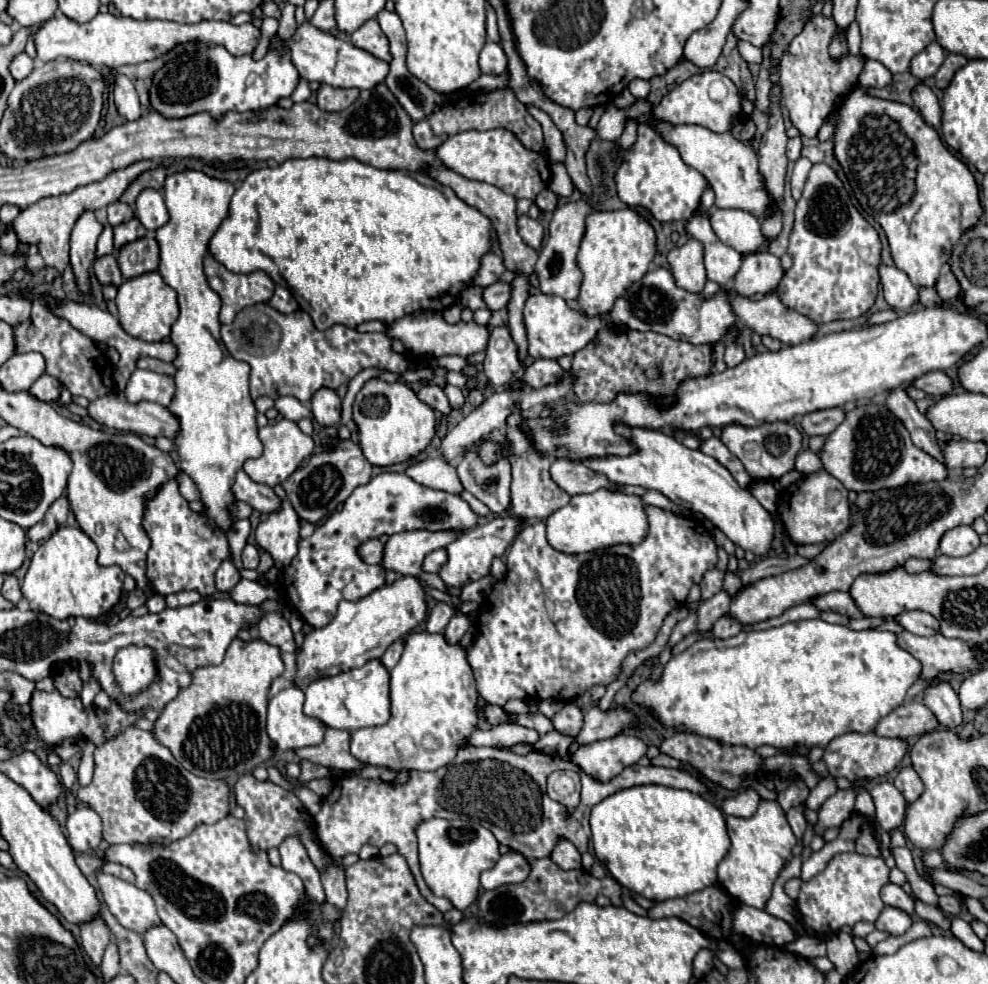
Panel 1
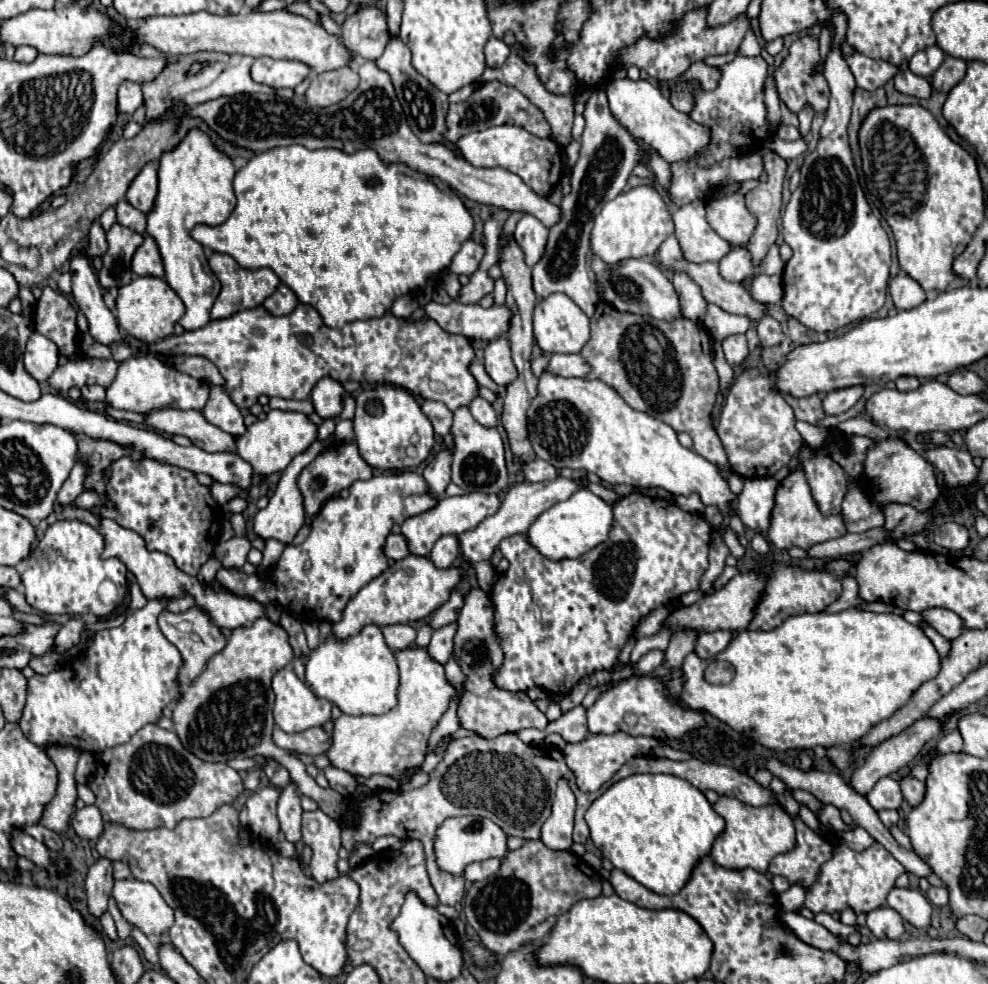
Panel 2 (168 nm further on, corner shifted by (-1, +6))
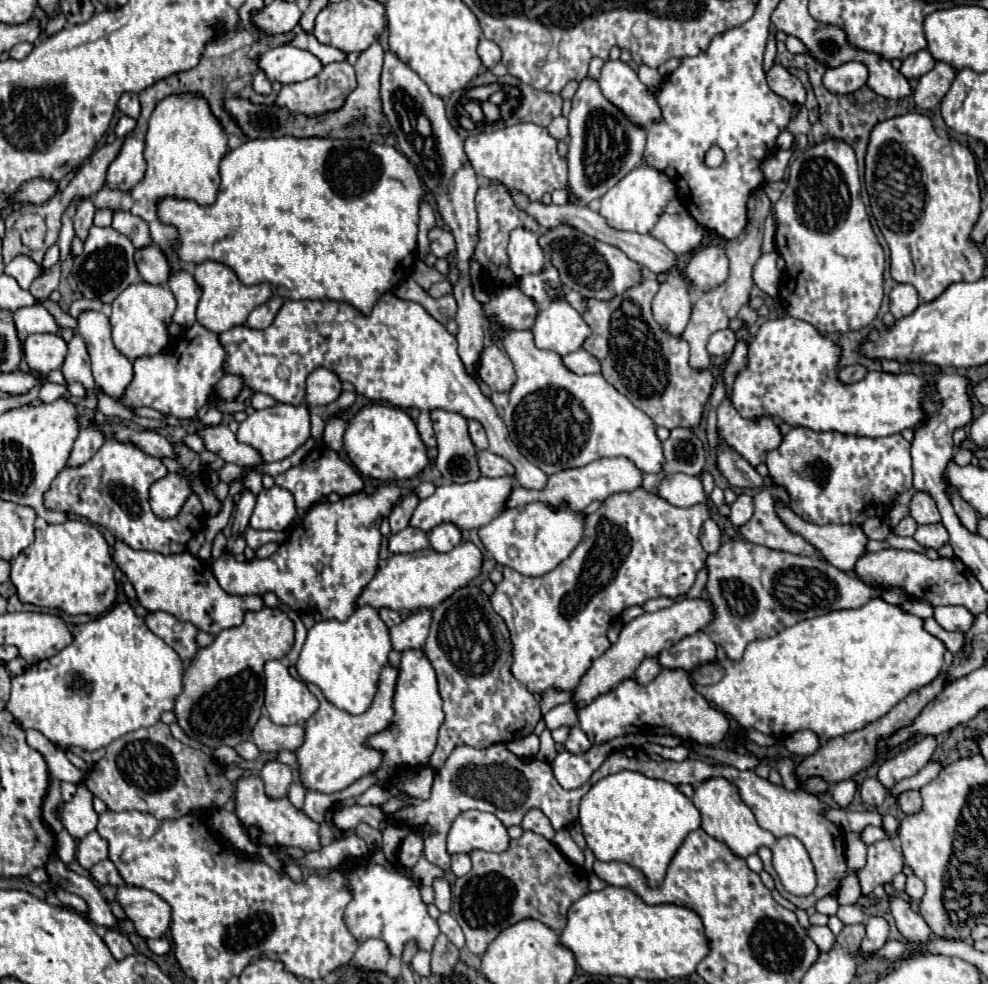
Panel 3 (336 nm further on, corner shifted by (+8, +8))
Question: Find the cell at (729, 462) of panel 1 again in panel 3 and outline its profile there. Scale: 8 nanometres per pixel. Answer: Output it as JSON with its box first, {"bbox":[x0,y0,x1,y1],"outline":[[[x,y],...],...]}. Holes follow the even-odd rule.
{"bbox":[583,278,713,428],"outline":[[[643,278],[635,288],[607,302],[589,298],[589,310],[583,314],[593,334],[583,348],[599,358],[603,378],[613,384],[633,406],[643,410],[655,426],[695,428],[701,420],[703,406],[713,390],[711,370],[693,370],[689,366],[689,344],[679,336],[669,336],[651,314],[651,300],[659,290],[657,280]]]}

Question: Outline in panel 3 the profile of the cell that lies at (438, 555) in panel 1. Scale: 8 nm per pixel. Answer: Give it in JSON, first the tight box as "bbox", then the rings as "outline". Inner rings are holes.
{"bbox":[429,524,463,552],"outline":[[[439,524],[429,532],[431,548],[437,552],[449,552],[463,540],[461,528],[457,524]]]}

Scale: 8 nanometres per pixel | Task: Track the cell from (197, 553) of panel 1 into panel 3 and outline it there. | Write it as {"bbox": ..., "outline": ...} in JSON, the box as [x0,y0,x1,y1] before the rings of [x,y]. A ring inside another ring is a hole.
{"bbox":[43,440,204,554],"outline":[[[105,440],[105,444],[97,450],[97,454],[89,462],[85,462],[81,466],[73,466],[73,468],[63,468],[59,472],[59,476],[55,476],[55,480],[51,482],[49,490],[43,494],[43,502],[45,502],[47,510],[77,514],[77,516],[87,518],[93,524],[105,526],[117,540],[125,542],[133,550],[151,550],[151,552],[159,552],[159,554],[181,554],[181,552],[185,552],[191,536],[203,529],[201,526],[204,520],[204,509],[201,506],[201,500],[193,494],[175,518],[159,520],[149,508],[149,486],[155,480],[163,478],[165,474],[167,474],[167,468],[163,466],[163,462],[155,460],[153,456],[147,456],[145,452],[139,452],[139,448],[135,448],[135,444],[119,444],[119,440]],[[67,470],[77,470],[77,474],[67,478]],[[73,480],[85,482],[85,488],[79,492],[71,492],[69,484]]]}

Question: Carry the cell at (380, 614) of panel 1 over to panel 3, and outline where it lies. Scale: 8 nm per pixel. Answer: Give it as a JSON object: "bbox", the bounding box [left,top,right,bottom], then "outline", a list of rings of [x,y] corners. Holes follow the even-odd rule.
{"bbox":[357,540,483,610],"outline":[[[463,540],[451,552],[435,552],[431,548],[391,556],[375,574],[375,578],[367,584],[365,592],[359,596],[357,606],[369,604],[373,608],[393,608],[393,610],[429,610],[441,604],[451,592],[467,586],[473,578],[479,576],[483,564],[481,550]]]}

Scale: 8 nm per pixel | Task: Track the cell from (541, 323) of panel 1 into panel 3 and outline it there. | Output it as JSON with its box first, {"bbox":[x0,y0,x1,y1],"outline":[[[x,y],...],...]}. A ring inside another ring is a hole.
{"bbox":[531,300,591,356],"outline":[[[567,300],[543,306],[531,330],[535,334],[537,348],[551,350],[561,356],[579,350],[591,336],[591,328]]]}

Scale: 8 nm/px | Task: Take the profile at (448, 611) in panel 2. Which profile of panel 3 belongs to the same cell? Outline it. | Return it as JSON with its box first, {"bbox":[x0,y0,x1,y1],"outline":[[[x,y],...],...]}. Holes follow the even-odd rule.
{"bbox":[389,610,431,652],"outline":[[[421,610],[421,612],[411,614],[399,626],[391,628],[389,636],[391,636],[393,650],[397,650],[397,652],[421,650],[427,634],[429,634],[429,624],[431,624],[431,612]]]}

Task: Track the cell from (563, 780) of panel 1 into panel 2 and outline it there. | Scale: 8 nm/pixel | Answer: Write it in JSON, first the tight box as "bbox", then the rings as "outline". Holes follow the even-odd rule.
{"bbox":[542,778,576,852],"outline":[[[560,778],[558,790],[552,802],[552,814],[542,826],[542,842],[550,850],[570,852],[572,850],[572,830],[574,830],[576,796],[566,778]]]}

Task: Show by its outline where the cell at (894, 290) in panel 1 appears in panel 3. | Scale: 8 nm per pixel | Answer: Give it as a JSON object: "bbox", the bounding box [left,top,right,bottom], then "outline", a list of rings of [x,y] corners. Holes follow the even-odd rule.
{"bbox":[889,284,919,320],"outline":[[[897,284],[889,294],[889,310],[899,320],[909,316],[919,306],[919,294],[909,284]]]}

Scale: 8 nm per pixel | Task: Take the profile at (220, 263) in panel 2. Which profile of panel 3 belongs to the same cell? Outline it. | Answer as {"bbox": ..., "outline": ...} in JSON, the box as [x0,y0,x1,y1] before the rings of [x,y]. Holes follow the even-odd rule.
{"bbox":[193,260,273,334],"outline":[[[207,260],[207,262],[197,264],[193,276],[195,276],[195,282],[201,286],[201,292],[203,292],[199,298],[199,304],[197,304],[197,322],[201,326],[205,326],[207,330],[217,332],[217,334],[245,324],[249,312],[253,308],[257,308],[259,304],[265,304],[273,296],[273,290],[269,284],[245,286],[239,282],[239,278],[235,276],[235,272],[229,266],[219,264],[219,262]]]}

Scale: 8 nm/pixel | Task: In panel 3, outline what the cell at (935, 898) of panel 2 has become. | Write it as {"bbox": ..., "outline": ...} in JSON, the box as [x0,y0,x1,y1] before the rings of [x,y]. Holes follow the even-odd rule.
{"bbox":[905,874,925,900],"outline":[[[909,874],[909,876],[907,876],[907,884],[905,884],[905,892],[907,892],[913,900],[921,900],[921,898],[923,898],[923,892],[925,892],[925,886],[923,886],[923,882],[921,882],[917,876]]]}

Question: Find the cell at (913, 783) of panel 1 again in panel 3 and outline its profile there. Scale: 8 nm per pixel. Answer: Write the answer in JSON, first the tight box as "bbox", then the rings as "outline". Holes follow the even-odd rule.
{"bbox":[899,790,921,814],"outline":[[[909,790],[909,792],[903,792],[899,798],[899,806],[905,814],[915,814],[919,812],[921,808],[921,794],[917,790]]]}

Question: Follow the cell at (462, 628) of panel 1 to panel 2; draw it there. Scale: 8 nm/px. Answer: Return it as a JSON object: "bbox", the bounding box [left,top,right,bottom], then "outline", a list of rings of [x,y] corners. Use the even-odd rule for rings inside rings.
{"bbox":[428,624,456,664],"outline":[[[448,624],[442,626],[440,630],[434,630],[432,640],[428,644],[428,652],[434,660],[438,660],[440,664],[446,664],[446,660],[452,656],[452,638],[456,634],[456,624]]]}

